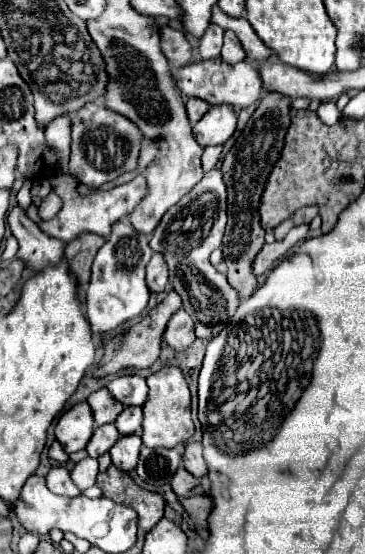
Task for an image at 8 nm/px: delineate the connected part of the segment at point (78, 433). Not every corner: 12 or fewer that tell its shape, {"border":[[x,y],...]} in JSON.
{"border":[[79,402],[59,418],[55,436],[71,454],[93,436],[93,412]]}

